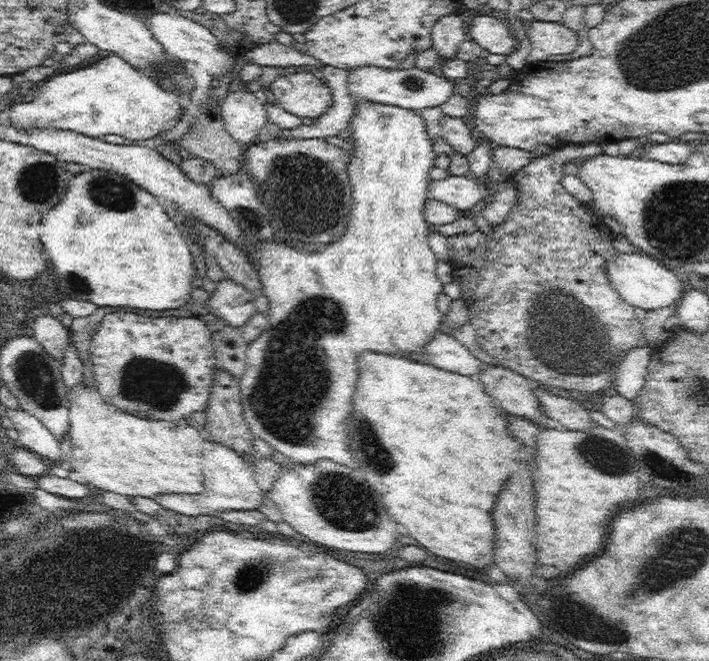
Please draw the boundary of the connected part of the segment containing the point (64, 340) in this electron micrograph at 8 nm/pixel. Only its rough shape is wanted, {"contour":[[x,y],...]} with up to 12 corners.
{"contour":[[47,314],[34,324],[36,342],[62,362],[70,329]]}

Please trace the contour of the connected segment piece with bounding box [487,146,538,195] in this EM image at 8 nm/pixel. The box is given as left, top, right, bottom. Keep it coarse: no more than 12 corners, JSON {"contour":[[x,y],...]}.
{"contour":[[493,146],[489,193],[526,166],[536,152]]}

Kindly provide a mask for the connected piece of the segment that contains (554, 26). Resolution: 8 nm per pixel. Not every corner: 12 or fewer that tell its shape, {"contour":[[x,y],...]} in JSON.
{"contour":[[563,22],[527,23],[528,63],[570,54],[579,44],[576,31]]}

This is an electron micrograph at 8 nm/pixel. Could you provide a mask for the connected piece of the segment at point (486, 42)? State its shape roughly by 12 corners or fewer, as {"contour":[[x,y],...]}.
{"contour":[[474,16],[468,36],[492,54],[519,48],[510,25]]}

